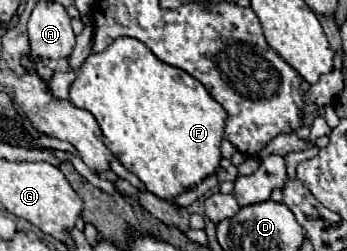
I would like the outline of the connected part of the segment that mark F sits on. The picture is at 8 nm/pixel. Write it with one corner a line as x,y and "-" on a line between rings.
118,37
106,51
92,53
70,85
70,103
88,109
96,117
106,147
160,199
172,201
178,193
202,183
220,165
220,141
224,135
226,111
212,99
200,81
186,71
156,59
156,55
138,39

